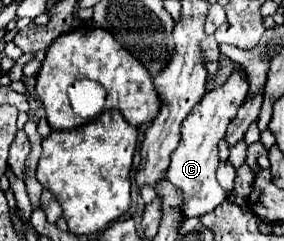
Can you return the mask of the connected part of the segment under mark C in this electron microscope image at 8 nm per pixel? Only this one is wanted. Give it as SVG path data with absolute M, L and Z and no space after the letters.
M235 71L227 85L221 85L215 91L209 91L203 101L191 111L187 121L181 125L181 141L177 149L171 153L171 163L167 169L167 179L181 191L183 203L181 203L181 217L201 217L205 213L211 213L219 203L225 201L225 189L217 183L215 171L217 171L217 143L225 137L225 129L235 119L235 113L239 105L245 101L249 93L247 81Z

